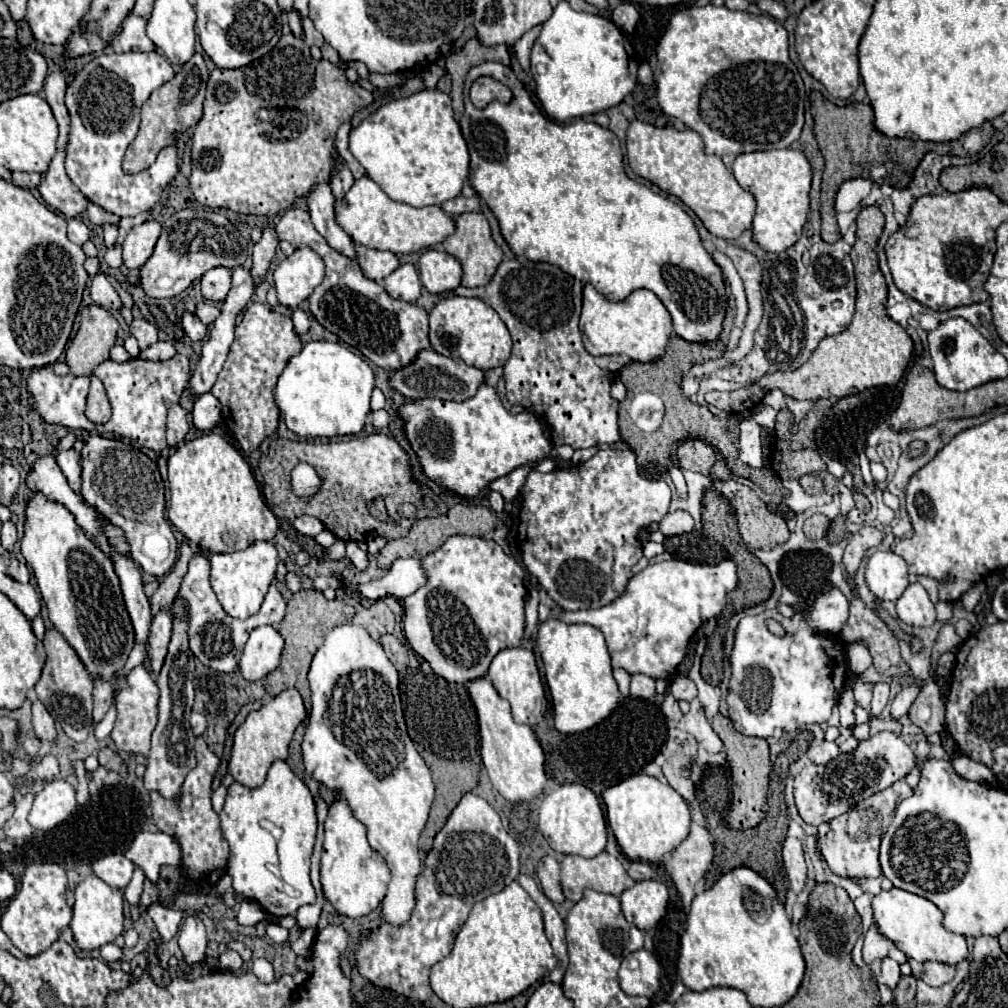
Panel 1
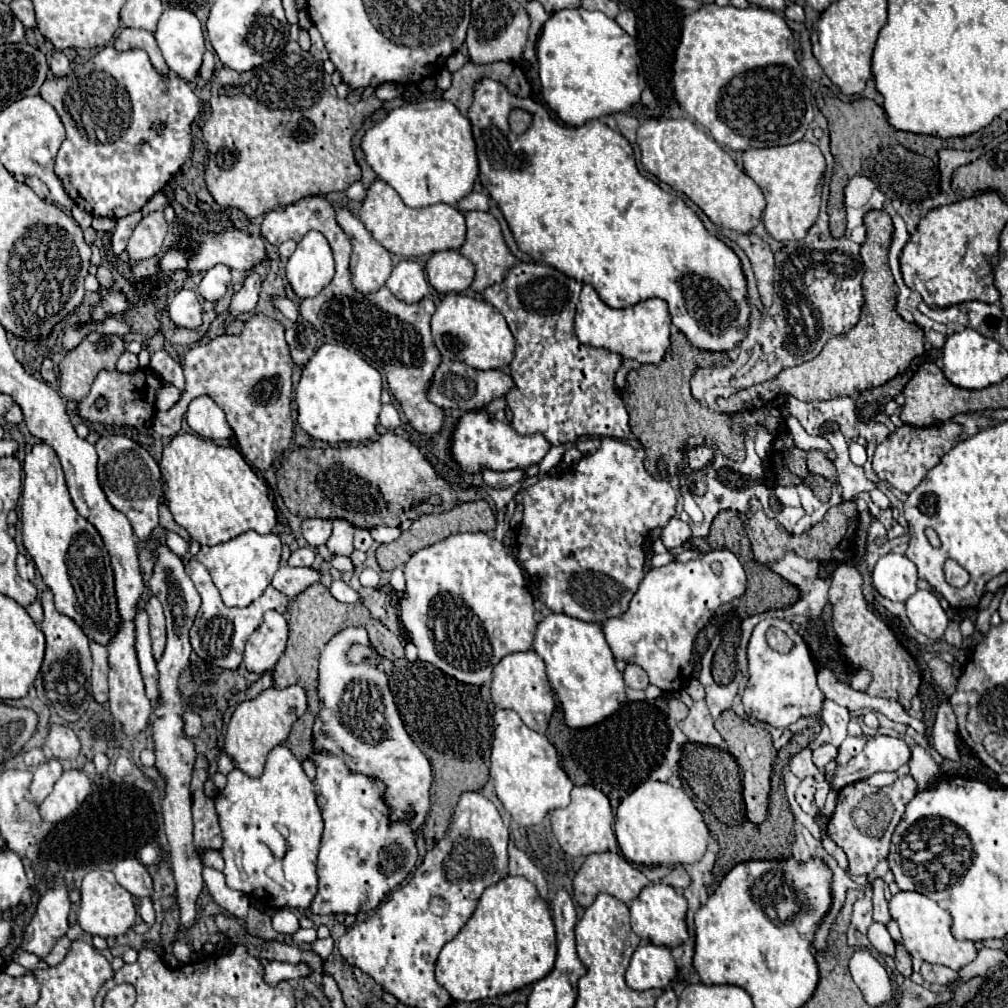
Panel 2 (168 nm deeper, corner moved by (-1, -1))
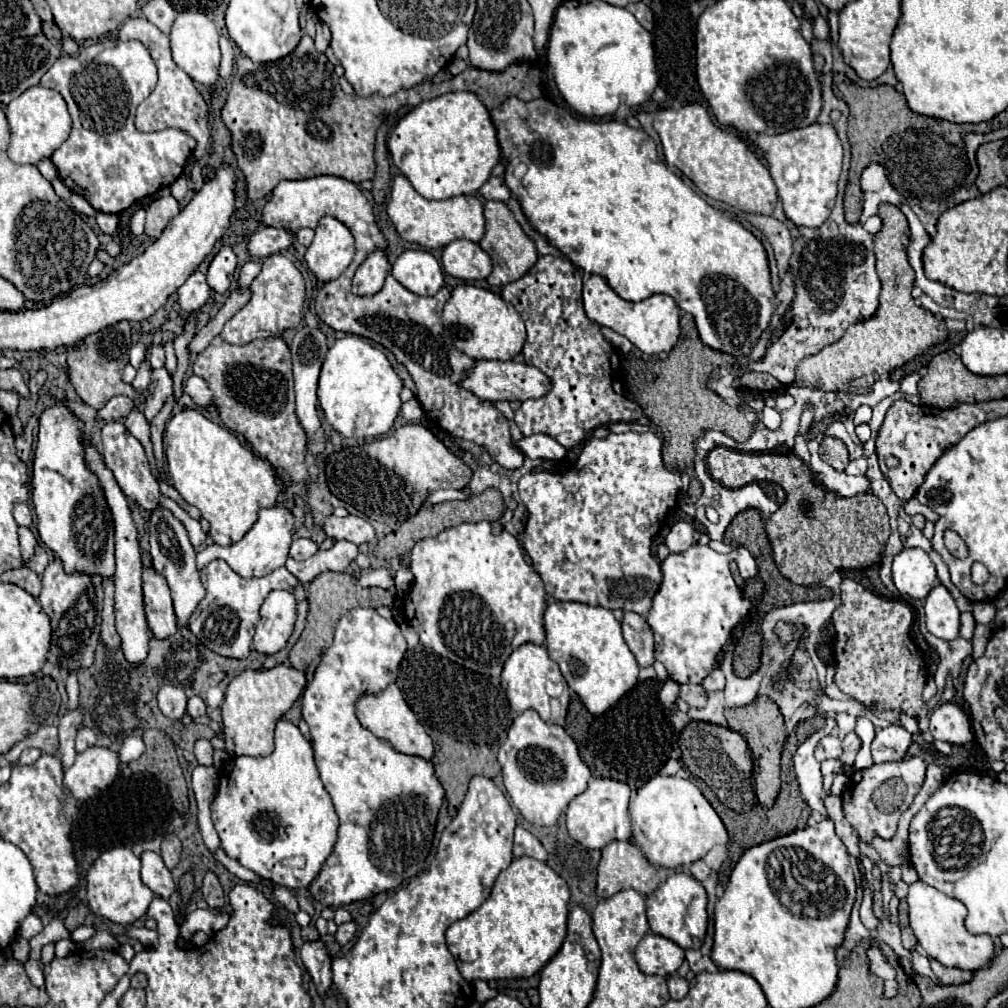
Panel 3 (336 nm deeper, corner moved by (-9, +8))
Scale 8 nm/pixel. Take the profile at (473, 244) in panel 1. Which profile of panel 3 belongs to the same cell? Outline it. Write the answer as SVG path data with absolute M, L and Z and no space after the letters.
M493 200L485 202L483 214L485 214L485 236L481 238L479 246L489 254L491 262L493 262L493 272L487 278L487 284L489 286L503 286L503 284L515 282L537 262L535 244L525 236L525 232L521 230L521 226L513 218L513 214L505 206L505 202L493 202Z

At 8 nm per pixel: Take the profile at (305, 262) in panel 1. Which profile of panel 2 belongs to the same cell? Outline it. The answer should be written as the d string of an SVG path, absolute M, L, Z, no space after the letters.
M309 231L287 261L287 279L293 291L305 299L315 297L333 279L333 251L319 231Z

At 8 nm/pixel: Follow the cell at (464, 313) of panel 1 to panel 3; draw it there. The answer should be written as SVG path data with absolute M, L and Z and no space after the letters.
M459 284L451 292L443 308L443 324L451 344L473 360L513 360L525 344L525 324L519 312L501 296L473 284Z

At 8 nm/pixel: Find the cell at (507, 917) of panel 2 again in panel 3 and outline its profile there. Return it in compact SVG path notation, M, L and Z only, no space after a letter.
M521 856L513 858L489 894L467 918L447 930L447 948L453 952L459 974L467 982L531 978L561 948L567 932L569 886L547 864Z

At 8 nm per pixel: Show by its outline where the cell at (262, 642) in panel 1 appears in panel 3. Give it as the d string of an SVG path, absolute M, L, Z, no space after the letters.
M273 590L261 606L261 620L253 636L253 648L261 654L277 654L285 648L295 624L295 598L287 590Z

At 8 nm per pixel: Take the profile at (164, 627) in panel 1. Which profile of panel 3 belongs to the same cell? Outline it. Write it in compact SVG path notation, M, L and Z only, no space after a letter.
M153 568L143 572L143 598L149 628L157 640L165 640L177 632L177 620L169 596L167 580Z

